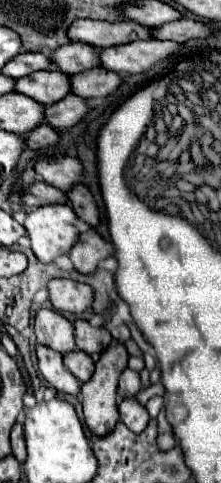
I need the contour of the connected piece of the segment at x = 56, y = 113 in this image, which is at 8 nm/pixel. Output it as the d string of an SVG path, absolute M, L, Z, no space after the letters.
M68 94L66 98L62 98L60 102L56 102L52 106L46 106L46 122L60 130L76 126L88 114L90 114L88 100L80 100L72 94Z

